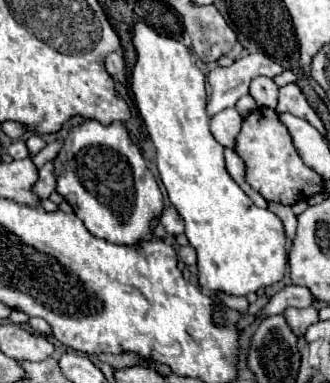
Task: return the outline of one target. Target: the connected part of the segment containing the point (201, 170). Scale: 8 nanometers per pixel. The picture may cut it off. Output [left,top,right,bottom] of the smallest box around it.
[132,21,288,295]

